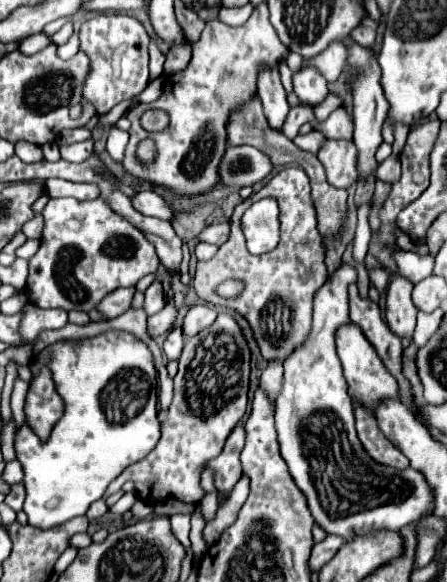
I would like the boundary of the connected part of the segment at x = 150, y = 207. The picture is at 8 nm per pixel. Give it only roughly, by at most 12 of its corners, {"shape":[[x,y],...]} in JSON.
{"shape":[[153,190],[139,192],[135,210],[171,222],[173,208]]}

